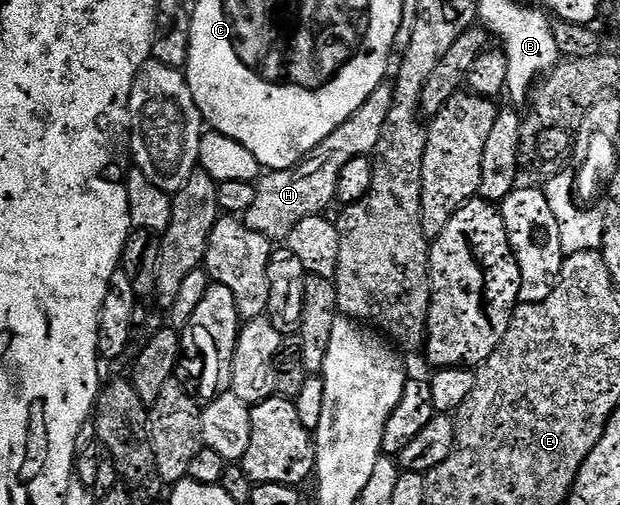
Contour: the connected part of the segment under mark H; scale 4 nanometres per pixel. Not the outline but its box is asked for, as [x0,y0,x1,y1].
[241,81,394,241]

